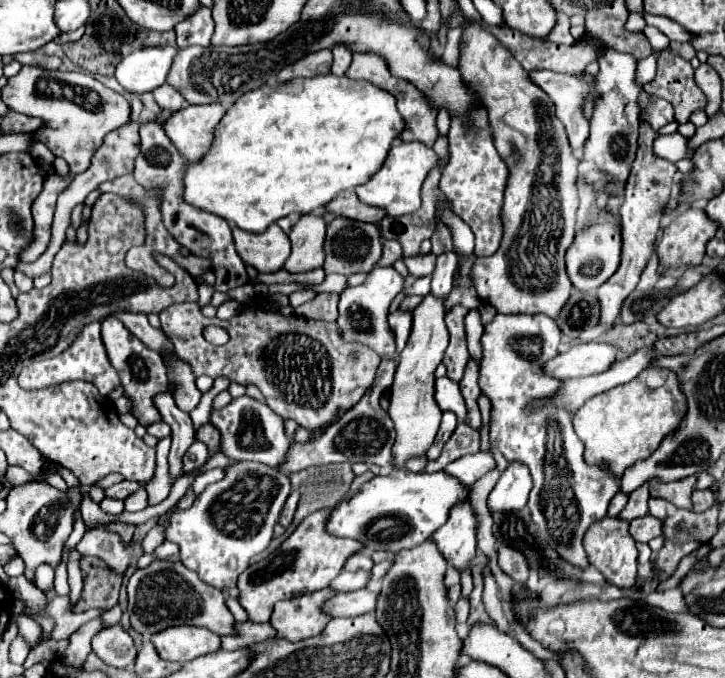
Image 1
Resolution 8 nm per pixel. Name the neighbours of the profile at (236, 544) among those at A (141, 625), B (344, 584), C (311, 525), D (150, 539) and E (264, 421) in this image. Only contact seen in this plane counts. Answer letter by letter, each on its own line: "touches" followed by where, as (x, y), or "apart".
A: touches (199, 577)
B: apart
C: touches (241, 574)
D: touches (167, 526)
E: touches (258, 462)

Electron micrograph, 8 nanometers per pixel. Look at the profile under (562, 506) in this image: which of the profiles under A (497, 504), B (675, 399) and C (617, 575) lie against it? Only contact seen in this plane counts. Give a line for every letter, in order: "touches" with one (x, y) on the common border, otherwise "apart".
A: touches (526, 468)
B: touches (584, 449)
C: touches (583, 538)

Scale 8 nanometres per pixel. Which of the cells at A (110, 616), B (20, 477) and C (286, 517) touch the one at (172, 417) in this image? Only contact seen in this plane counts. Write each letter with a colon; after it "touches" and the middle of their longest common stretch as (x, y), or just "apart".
A: apart
B: apart
C: apart

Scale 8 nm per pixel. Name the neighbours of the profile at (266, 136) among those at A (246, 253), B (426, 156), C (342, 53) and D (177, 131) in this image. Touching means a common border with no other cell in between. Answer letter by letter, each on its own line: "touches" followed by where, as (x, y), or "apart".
A: touches (253, 232)
B: touches (380, 167)
C: touches (337, 75)
D: touches (213, 138)

